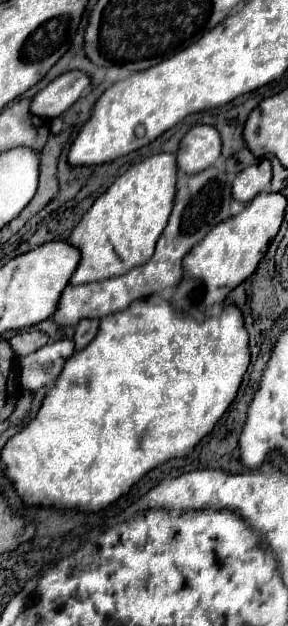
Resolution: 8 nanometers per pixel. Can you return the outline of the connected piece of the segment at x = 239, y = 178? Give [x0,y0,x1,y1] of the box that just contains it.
[232,159,272,203]

